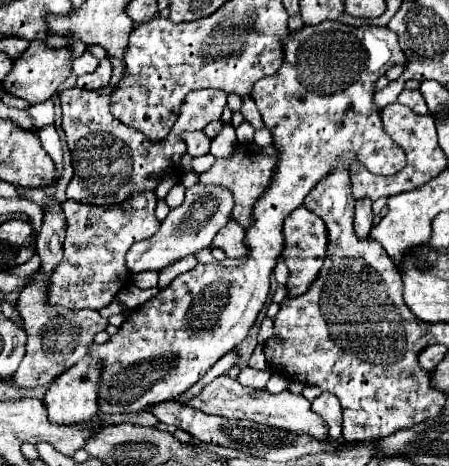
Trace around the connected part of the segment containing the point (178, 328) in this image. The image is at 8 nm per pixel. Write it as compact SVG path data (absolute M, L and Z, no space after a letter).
M326 20L318 26L304 26L298 32L290 32L284 40L284 54L286 58L282 70L278 70L278 78L262 78L262 82L254 86L254 102L262 114L264 126L274 136L274 146L278 148L280 158L270 190L266 190L254 206L254 226L246 230L246 244L250 246L246 262L232 268L228 280L210 280L206 264L198 264L190 272L174 278L172 284L160 290L154 298L132 310L122 328L108 342L90 346L88 356L102 360L98 384L98 408L102 414L138 414L148 410L152 404L168 402L180 396L194 386L208 368L212 368L224 354L248 336L270 294L270 274L282 254L284 218L302 206L306 194L320 182L320 178L330 174L334 166L350 166L350 162L358 158L372 174L388 176L402 170L406 154L402 154L402 148L384 132L380 112L374 110L372 100L376 80L386 74L388 68L396 64L406 66L408 62L398 36L390 28L352 28L342 22Z

